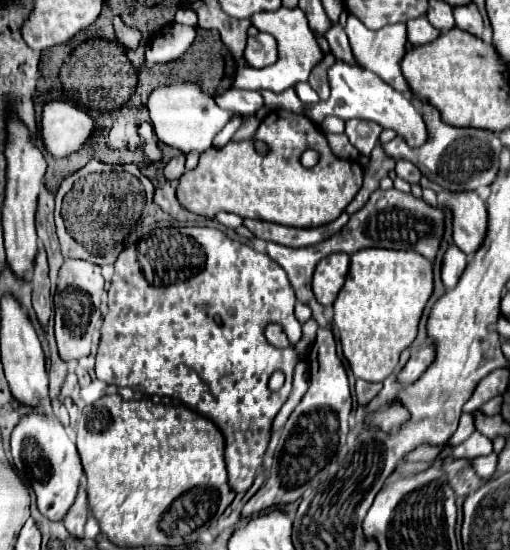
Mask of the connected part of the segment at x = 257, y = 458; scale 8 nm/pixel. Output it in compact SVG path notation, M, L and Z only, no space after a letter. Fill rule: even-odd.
M217 228L153 229L125 247L115 261L115 275L109 287L109 311L101 327L101 343L95 361L97 379L130 387L146 396L169 395L211 419L225 437L228 483L237 493L245 493L263 465L263 455L271 437L271 421L293 389L293 371L299 363L299 353L293 345L301 339L301 323L293 315L295 303L297 299L293 297L293 287L285 271L273 263L267 253L259 253L241 241L229 239ZM269 323L279 323L285 329L291 341L289 347L277 349L267 343L263 329ZM275 369L283 371L287 377L279 391L267 387Z

